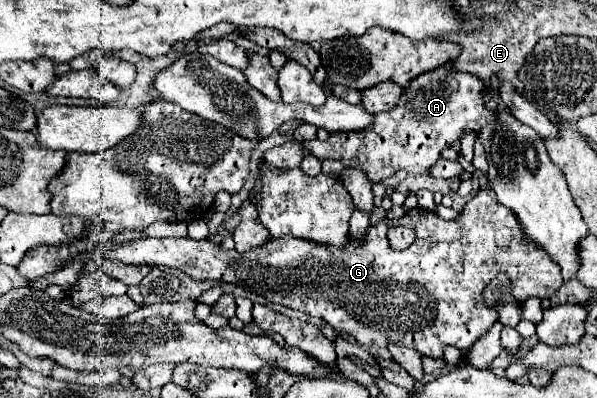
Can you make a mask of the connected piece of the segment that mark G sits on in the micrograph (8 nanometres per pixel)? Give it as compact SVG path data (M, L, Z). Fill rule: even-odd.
M484 186L480 188L480 192L466 204L466 208L462 210L462 214L458 214L458 218L446 222L442 220L436 212L432 210L426 210L426 208L412 208L408 210L400 220L394 220L394 222L388 222L388 220L380 220L376 226L368 228L368 234L366 234L366 240L364 244L356 244L354 240L348 240L348 246L346 250L330 250L328 246L310 246L310 242L298 242L298 238L270 238L266 244L254 248L254 250L248 250L244 254L236 252L236 250L224 250L222 246L218 244L212 244L210 240L192 240L192 238L138 238L138 240L130 240L130 242L122 242L122 244L114 244L114 242L106 242L102 246L96 246L96 248L88 248L84 254L80 254L76 260L84 260L84 262L90 262L94 260L96 254L104 254L106 260L112 260L112 262L122 262L122 264L150 264L150 266L170 266L170 268L178 268L182 270L184 274L188 274L190 278L194 280L220 280L220 282L232 282L232 284L238 284L254 294L260 294L264 296L266 300L270 302L276 302L276 304L284 304L284 306L290 306L294 310L302 310L310 316L316 316L324 322L328 322L338 334L350 334L358 344L370 344L370 346L388 346L390 342L394 344L404 344L404 346L410 346L414 350L418 350L420 354L424 356L432 356L432 358L442 358L442 350L444 346L452 344L456 346L462 356L466 354L466 350L480 338L488 332L488 328L494 324L496 316L486 316L486 304L482 302L482 290L488 286L488 282L498 274L498 272L506 272L508 278L512 280L512 286L514 286L514 296L518 302L524 302L526 298L530 296L536 296L536 298L550 298L560 286L562 286L562 272L560 272L560 266L556 262L552 262L550 254L542 248L542 246L536 246L534 242L528 242L524 238L524 232L522 232L522 226L518 222L518 218L514 216L514 212L506 206L502 206L494 194L494 190L490 186ZM394 224L402 224L402 226L408 226L408 228L414 228L416 230L416 240L414 244L408 248L408 250L392 250L390 244L388 244L388 238L386 238L386 230Z

